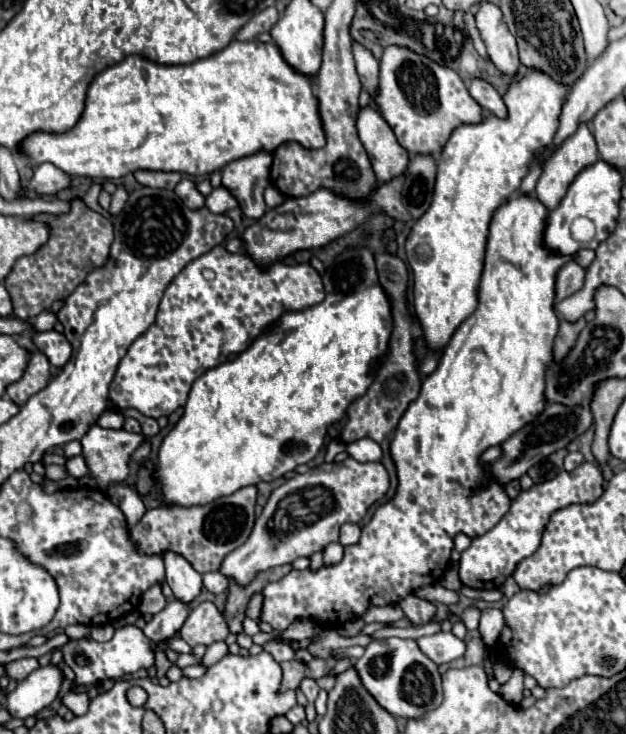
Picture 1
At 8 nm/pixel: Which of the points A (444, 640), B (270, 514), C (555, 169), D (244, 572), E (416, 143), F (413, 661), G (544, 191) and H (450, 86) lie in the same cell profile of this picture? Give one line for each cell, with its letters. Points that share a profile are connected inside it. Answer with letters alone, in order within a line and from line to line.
A
B D
C G
E H
F

